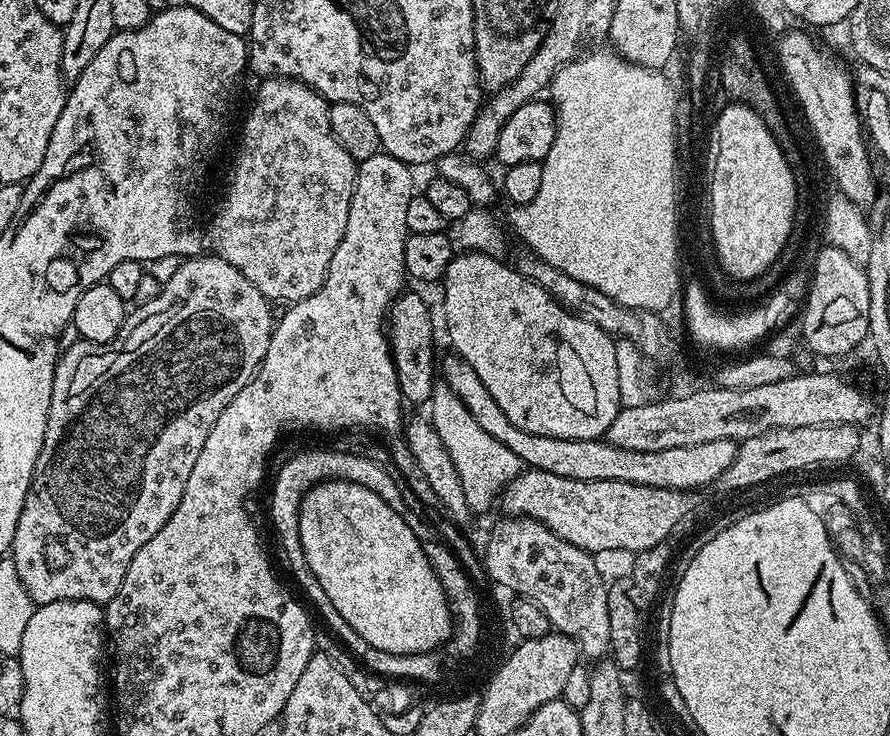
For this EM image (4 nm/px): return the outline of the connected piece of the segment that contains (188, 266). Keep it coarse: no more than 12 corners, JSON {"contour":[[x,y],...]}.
{"contour":[[181,259],[54,370],[10,558],[107,606],[166,526],[273,305]]}

